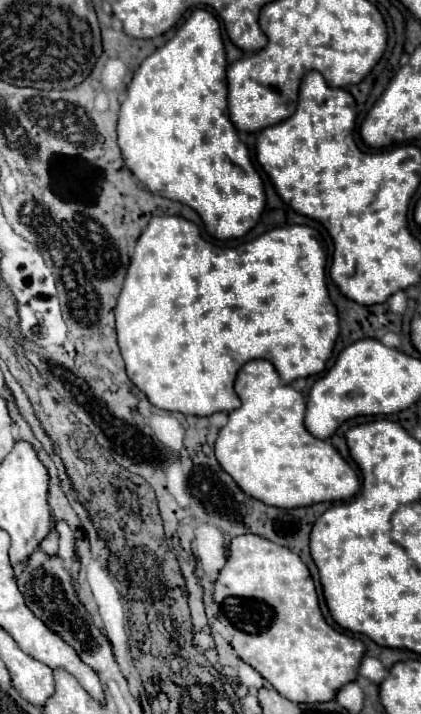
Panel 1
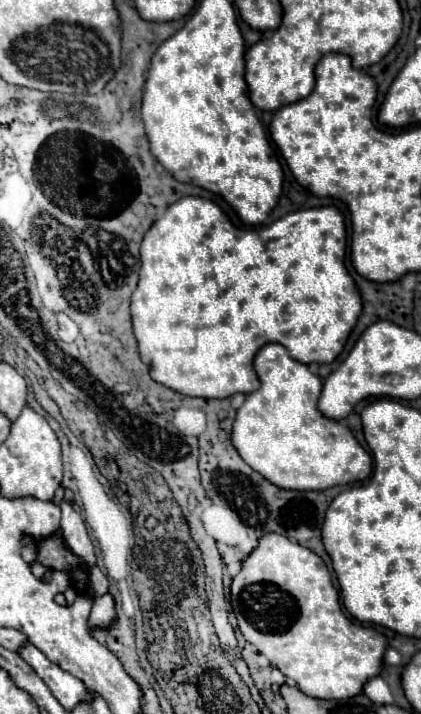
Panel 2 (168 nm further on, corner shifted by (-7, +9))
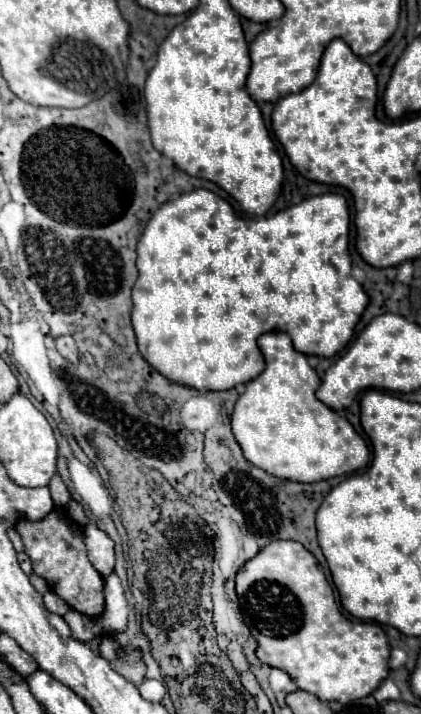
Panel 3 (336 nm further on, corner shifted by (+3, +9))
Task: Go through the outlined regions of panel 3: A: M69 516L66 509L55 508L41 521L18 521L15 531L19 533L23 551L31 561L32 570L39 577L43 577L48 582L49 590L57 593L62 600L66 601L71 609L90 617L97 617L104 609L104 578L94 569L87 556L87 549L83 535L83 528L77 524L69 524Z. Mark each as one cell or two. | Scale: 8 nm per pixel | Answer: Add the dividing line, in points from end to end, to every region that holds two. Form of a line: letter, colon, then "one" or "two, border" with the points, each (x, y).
A: one

